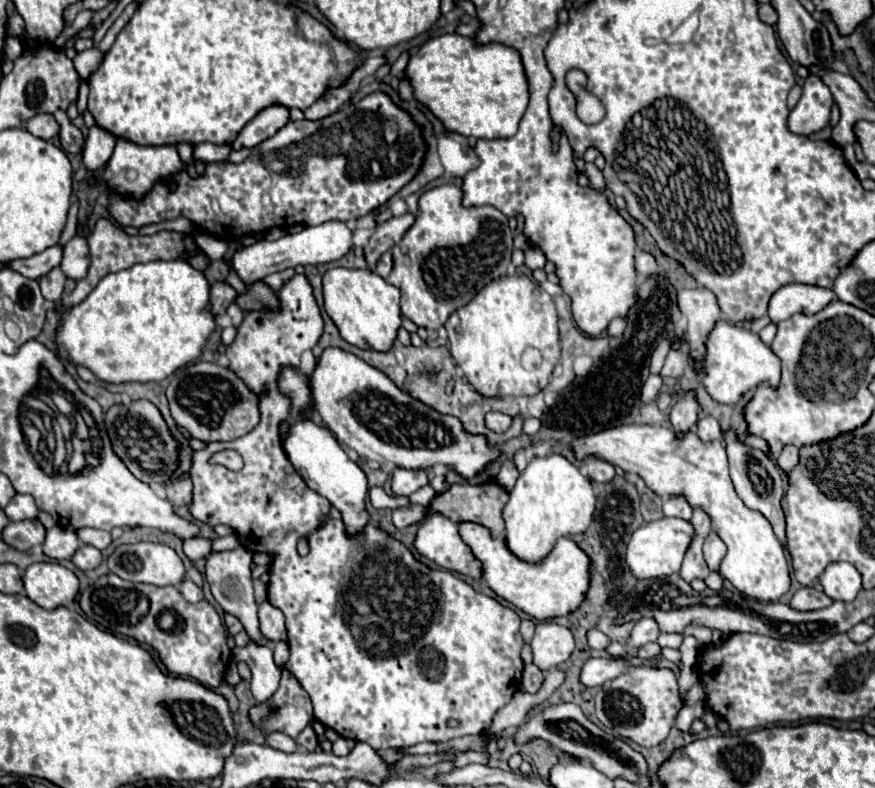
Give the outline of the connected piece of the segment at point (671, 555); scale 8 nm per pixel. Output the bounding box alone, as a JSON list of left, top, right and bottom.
[626,518,692,580]

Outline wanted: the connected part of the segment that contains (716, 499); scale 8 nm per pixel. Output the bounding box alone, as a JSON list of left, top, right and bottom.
[570,424,790,602]

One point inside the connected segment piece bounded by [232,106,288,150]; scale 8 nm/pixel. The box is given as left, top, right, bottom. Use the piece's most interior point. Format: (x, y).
(270, 120)

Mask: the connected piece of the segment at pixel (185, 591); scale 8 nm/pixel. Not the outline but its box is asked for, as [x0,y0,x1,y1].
[180,578,204,602]

